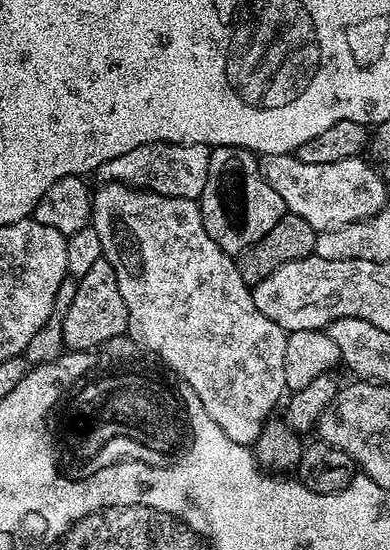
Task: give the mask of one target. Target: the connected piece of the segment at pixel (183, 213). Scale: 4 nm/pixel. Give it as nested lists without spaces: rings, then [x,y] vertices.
[[[107,181],[99,184],[101,187],[91,192],[92,197],[92,218],[90,226],[98,233],[98,241],[102,241],[102,257],[110,261],[114,273],[118,277],[118,289],[122,293],[122,301],[126,301],[128,310],[128,330],[127,334],[132,338],[140,348],[152,355],[157,355],[170,370],[177,376],[179,382],[190,385],[202,401],[202,409],[210,413],[214,425],[230,437],[230,441],[243,443],[245,445],[255,444],[258,433],[262,433],[262,425],[266,420],[273,418],[272,411],[281,406],[282,400],[286,395],[286,341],[288,335],[274,321],[262,317],[258,313],[258,305],[254,305],[252,296],[252,287],[246,281],[242,281],[242,273],[237,260],[226,254],[226,252],[214,245],[210,233],[206,233],[206,225],[202,225],[202,213],[200,204],[195,199],[168,199],[165,195],[156,195],[147,189],[133,189],[124,183],[110,183]]]

